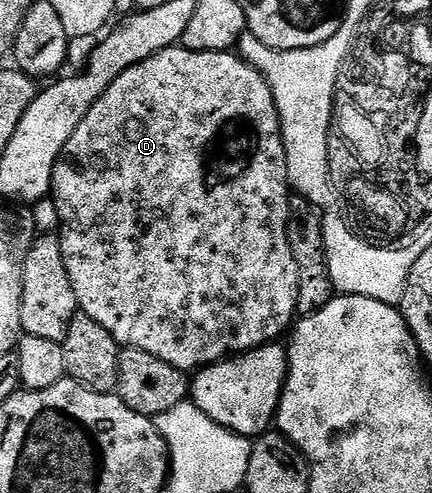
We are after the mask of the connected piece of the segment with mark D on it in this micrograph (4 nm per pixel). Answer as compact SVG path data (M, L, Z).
M176 45L167 47L161 53L125 69L125 73L121 73L121 77L117 77L117 81L113 81L113 85L109 85L109 89L105 89L103 96L91 106L89 113L85 113L85 121L81 121L73 137L69 137L51 178L50 198L55 199L55 215L59 218L57 234L61 241L61 253L65 257L65 269L69 273L69 281L73 281L73 293L77 293L80 312L93 317L97 325L102 325L109 333L113 333L120 348L132 347L141 349L145 353L153 353L153 357L161 357L161 361L169 361L169 365L188 373L194 373L200 367L210 367L213 363L220 363L222 359L249 351L253 347L264 347L267 343L276 342L280 337L288 334L289 328L297 319L297 293L299 292L297 261L293 261L293 249L289 249L289 237L287 236L292 194L293 188L287 181L287 154L283 144L283 127L279 123L279 110L275 107L275 98L271 92L270 83L256 67L250 67L238 54L231 51L191 51L185 46Z

